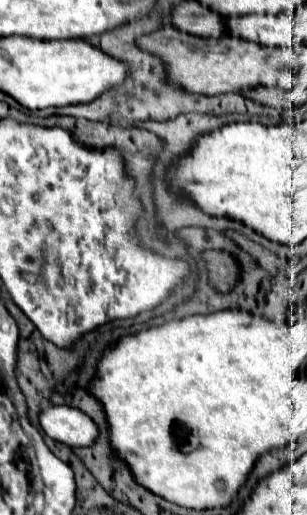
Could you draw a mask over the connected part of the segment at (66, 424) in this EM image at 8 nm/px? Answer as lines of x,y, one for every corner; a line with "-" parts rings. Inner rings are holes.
43,406
39,412
39,424
49,438
71,448
91,446
99,432
89,416
71,406

